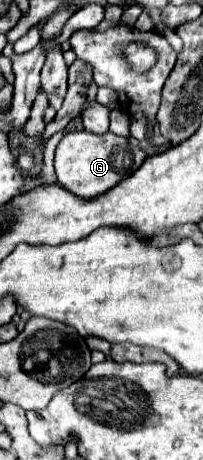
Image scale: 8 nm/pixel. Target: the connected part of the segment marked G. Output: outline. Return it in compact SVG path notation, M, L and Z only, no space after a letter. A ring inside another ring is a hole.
M81 129L81 131L71 131L61 139L55 151L53 165L55 165L55 175L61 187L69 189L71 193L83 199L91 199L105 193L113 185L117 185L121 179L137 171L141 163L145 161L145 157L147 155L139 147L131 145L127 137L119 137L111 131L103 135L95 135L91 131Z

